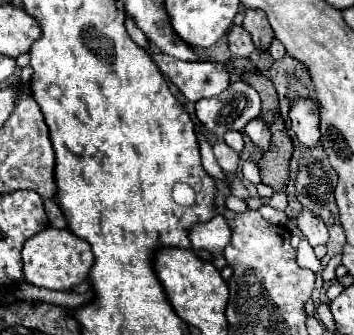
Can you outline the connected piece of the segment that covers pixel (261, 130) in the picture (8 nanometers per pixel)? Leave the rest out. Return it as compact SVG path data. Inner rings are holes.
M254 118L246 124L244 134L252 140L254 146L258 146L262 152L270 150L270 142L272 142L272 132L268 128L268 124L262 118Z

